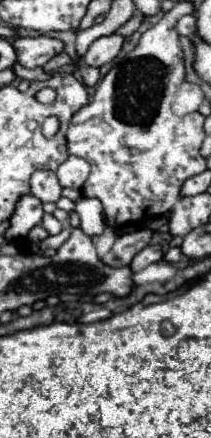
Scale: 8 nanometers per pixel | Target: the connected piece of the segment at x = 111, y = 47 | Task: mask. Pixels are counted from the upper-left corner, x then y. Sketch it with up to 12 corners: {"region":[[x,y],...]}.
{"region":[[120,33],[96,39],[84,63],[102,67],[122,49]]}

